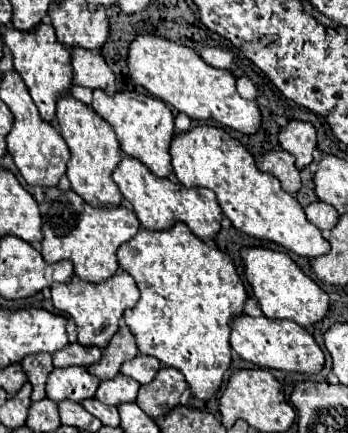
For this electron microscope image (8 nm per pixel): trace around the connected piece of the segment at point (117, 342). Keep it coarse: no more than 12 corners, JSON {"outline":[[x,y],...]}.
{"outline":[[124,327],[90,365],[100,381],[114,379],[122,363],[138,355],[138,347]]}

